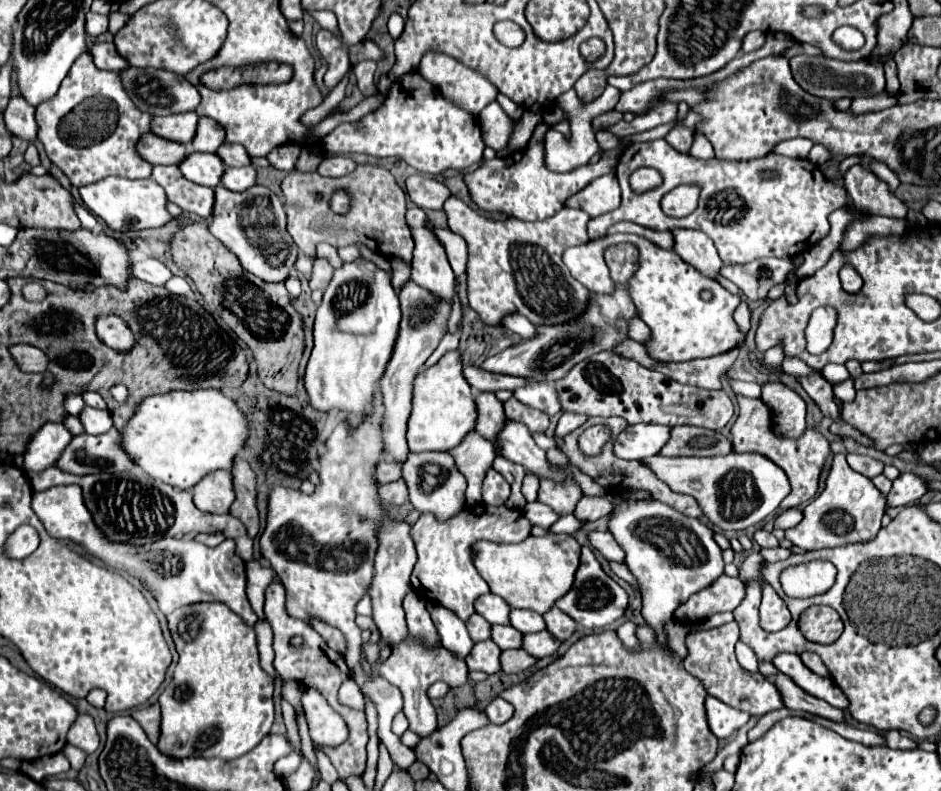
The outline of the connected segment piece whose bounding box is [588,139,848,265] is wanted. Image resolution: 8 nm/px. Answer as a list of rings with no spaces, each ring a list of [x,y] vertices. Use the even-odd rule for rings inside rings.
[[[665,139],[629,145],[629,152],[622,154],[620,163],[616,167],[616,177],[622,187],[622,203],[612,213],[588,221],[590,239],[604,237],[606,229],[618,221],[632,221],[654,231],[668,231],[676,227],[700,229],[708,237],[712,237],[722,261],[736,263],[736,265],[750,263],[760,257],[802,255],[812,243],[828,235],[830,231],[828,215],[834,209],[840,209],[842,205],[848,203],[846,189],[830,183],[824,177],[822,169],[816,163],[810,163],[808,159],[780,157],[768,153],[766,157],[752,159],[752,161],[720,161],[720,159],[700,161],[700,159],[692,159],[690,155],[676,153],[676,149],[672,149]],[[638,167],[658,169],[664,177],[664,183],[654,191],[636,195],[628,185],[628,177]],[[766,171],[774,173],[774,177],[768,179],[762,177],[762,173]],[[682,183],[696,183],[702,187],[698,209],[686,217],[668,217],[664,215],[660,201],[670,189]],[[724,189],[734,189],[734,193],[742,197],[742,205],[746,205],[746,213],[738,221],[732,221],[730,225],[722,225],[718,217],[710,217],[710,213],[714,213],[714,209],[710,209],[710,201],[718,201],[716,195],[722,193]]]

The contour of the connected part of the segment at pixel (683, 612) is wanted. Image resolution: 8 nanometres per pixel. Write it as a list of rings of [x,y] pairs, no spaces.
[[[718,577],[706,589],[694,593],[684,605],[680,605],[674,613],[674,619],[682,623],[704,621],[714,613],[732,611],[744,599],[744,583],[738,577]]]

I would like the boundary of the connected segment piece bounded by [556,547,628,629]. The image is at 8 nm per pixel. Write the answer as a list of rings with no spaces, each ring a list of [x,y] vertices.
[[[582,547],[580,567],[578,567],[574,585],[572,585],[570,593],[566,593],[566,597],[560,597],[556,601],[556,607],[562,609],[566,615],[570,615],[582,627],[604,629],[606,625],[614,623],[616,619],[620,619],[624,615],[624,611],[628,607],[628,595],[626,595],[626,591],[614,579],[610,579],[600,569],[600,563],[596,561],[592,549],[590,547]]]

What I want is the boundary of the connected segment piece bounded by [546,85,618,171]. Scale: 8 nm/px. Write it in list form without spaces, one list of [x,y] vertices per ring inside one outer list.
[[[606,85],[604,93],[602,93],[600,97],[596,97],[594,101],[590,101],[590,103],[584,103],[584,101],[576,95],[574,89],[562,93],[562,95],[558,97],[558,105],[560,105],[560,109],[564,109],[564,113],[568,115],[570,135],[566,137],[566,135],[562,135],[560,131],[548,131],[548,133],[546,133],[546,165],[548,165],[548,169],[552,169],[552,171],[566,171],[566,169],[576,169],[576,167],[588,163],[590,157],[598,151],[598,141],[596,141],[594,131],[592,131],[592,127],[590,127],[592,117],[596,117],[596,115],[600,115],[600,113],[604,113],[604,111],[614,109],[616,101],[618,101],[618,91],[616,91],[612,85]]]

